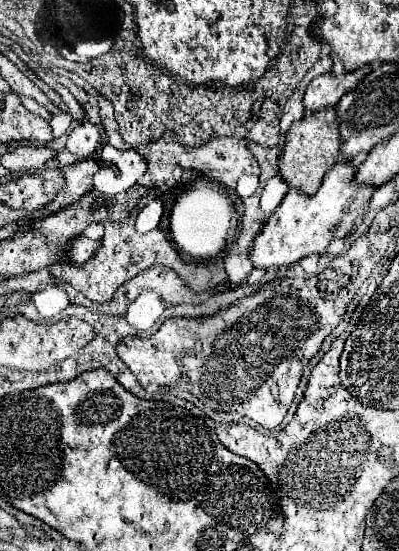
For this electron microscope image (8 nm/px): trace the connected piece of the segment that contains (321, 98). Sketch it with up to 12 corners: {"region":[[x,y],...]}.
{"region":[[366,65],[341,75],[315,77],[305,91],[305,109],[339,103],[369,74]]}

